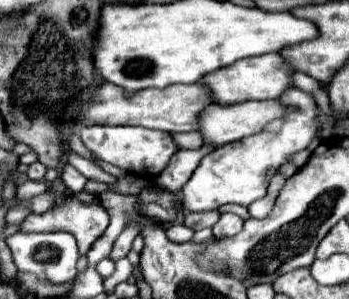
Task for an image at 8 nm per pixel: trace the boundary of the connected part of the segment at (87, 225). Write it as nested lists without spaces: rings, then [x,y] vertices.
[[[66,200],[46,214],[30,214],[20,224],[22,232],[70,232],[78,240],[80,254],[86,254],[106,228],[108,212],[104,206],[84,206],[78,200]]]

